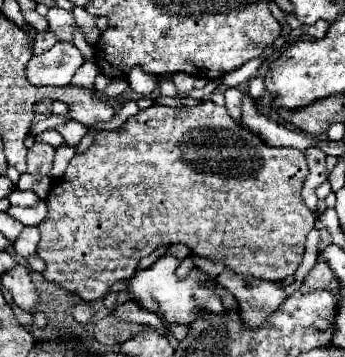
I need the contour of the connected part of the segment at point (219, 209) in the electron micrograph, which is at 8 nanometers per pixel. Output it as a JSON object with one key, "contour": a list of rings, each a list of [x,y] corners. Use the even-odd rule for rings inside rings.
{"contour":[[[202,102],[192,108],[168,108],[162,104],[154,104],[146,110],[140,110],[136,116],[130,116],[120,130],[102,130],[96,134],[92,146],[84,154],[74,154],[70,160],[70,166],[66,168],[64,176],[54,182],[46,204],[48,204],[48,216],[40,222],[42,238],[38,242],[38,256],[46,262],[46,270],[42,276],[58,286],[62,286],[68,292],[78,294],[82,300],[92,302],[104,296],[104,292],[118,280],[126,280],[136,272],[138,262],[152,254],[160,244],[176,244],[184,242],[194,254],[210,258],[210,260],[222,260],[232,272],[244,272],[262,280],[282,280],[286,276],[292,276],[304,256],[304,240],[310,228],[314,228],[316,214],[304,204],[302,200],[302,182],[306,178],[308,164],[304,160],[304,154],[296,148],[272,148],[264,140],[260,140],[256,134],[240,128],[226,112],[224,106],[216,106],[214,102]]]}

